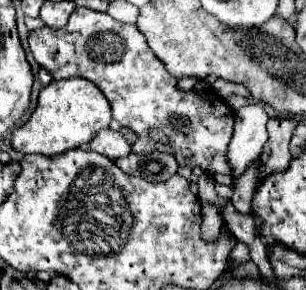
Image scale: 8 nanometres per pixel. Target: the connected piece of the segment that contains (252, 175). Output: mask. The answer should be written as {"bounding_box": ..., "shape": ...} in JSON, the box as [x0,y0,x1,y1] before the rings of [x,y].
{"bounding_box":[232,164,258,214],"shape":[[[252,164],[236,182],[234,182],[234,194],[232,194],[232,206],[240,214],[250,214],[252,196],[258,180],[258,164]]]}

